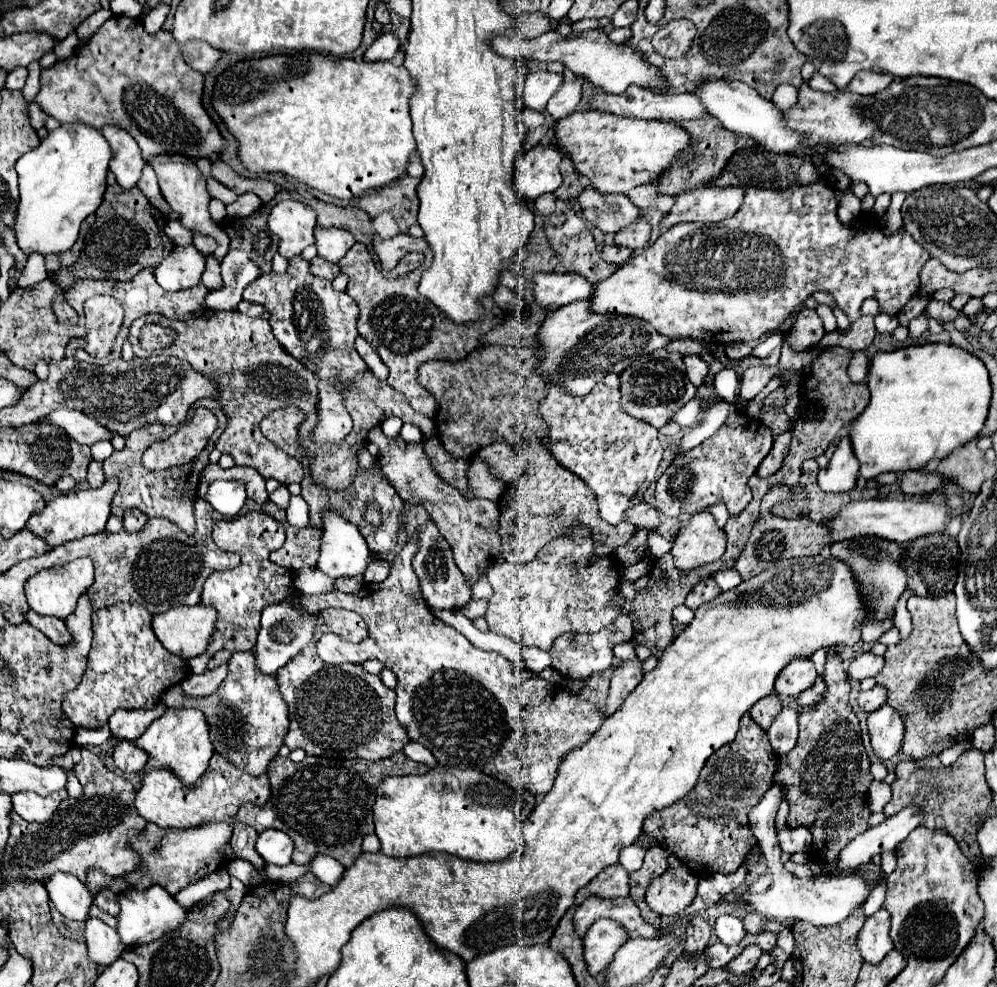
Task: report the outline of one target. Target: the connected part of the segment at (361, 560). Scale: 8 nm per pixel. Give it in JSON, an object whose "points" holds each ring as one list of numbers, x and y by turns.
{"points":[[334,512,324,514,320,564,318,568,330,578,364,576,370,564,370,550,364,536,354,524]]}

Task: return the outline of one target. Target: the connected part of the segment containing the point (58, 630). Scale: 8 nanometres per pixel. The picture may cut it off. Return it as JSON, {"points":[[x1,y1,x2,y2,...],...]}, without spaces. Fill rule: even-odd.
{"points":[[30,610,24,616,26,616,28,624,32,624,38,630,42,630,52,642,56,642,56,644,68,644,68,642,72,642,70,634,68,634,68,630,64,626,64,622,60,622,58,618,38,616,36,612,30,612]]}

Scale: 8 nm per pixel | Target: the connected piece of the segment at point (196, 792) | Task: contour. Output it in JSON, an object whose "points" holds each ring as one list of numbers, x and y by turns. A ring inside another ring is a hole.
{"points":[[214,754,202,782,192,786,182,784,180,778,170,768,158,768,142,776,142,788,138,790,134,806,146,822,154,822,160,828,192,828,200,826,204,820,230,820,238,808,246,802,266,804,270,800,268,774,250,776,246,770,236,768,226,756],[160,774,160,778,158,778],[160,780,160,782,158,782]]}

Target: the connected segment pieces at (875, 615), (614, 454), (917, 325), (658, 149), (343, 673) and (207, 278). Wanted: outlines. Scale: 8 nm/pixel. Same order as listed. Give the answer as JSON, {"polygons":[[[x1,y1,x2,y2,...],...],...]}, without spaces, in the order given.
{"polygons":[[[856,536,852,540,840,540,830,544,830,554,844,562,860,590,860,598,868,608,866,620,860,624,862,640,872,644,876,642,886,630,894,626,894,610,900,594,908,588,908,574,904,568,904,548,896,542,882,540,876,536]],[[604,382,596,384,588,396,572,396,570,392,562,390,558,384,552,384,548,388,546,398,540,402,538,416,548,424,550,430,548,438,542,440,544,448,552,454,556,462,560,462,560,466,568,468,590,486,590,490,596,494,598,500,600,518,608,524,620,524,624,520,624,512,636,506,642,500,648,486,656,480,656,470,660,466,664,452,658,438,658,430,624,412,620,390,608,388]],[[920,314,920,316,916,316,916,318,910,322,910,326,908,326,908,330,910,330,910,338,920,338,920,334,922,334,924,330,928,330,928,320,930,320,928,314]],[[574,110,556,122,556,138,572,156,576,170,588,176,592,186,604,194,626,194,636,186,654,182,672,166,678,152,690,146,688,132,678,124,614,116,602,110]],[[328,608,320,612,322,624,316,628,312,642,304,646,304,652,296,660,288,662,276,678,280,682,282,694,294,694,288,698,290,708,290,730,284,744,294,750,302,748,310,756,326,758,364,758,364,760,382,760,400,752,408,742,408,734,402,724,396,720,394,704,396,692,386,688,378,676,368,674,362,666,330,666,320,660,316,654,316,642,322,632,338,632,340,636,355,643,368,638,368,626,364,618,350,610]],[[210,254,206,256,206,270,202,274,202,282,210,288,210,290,216,290,222,286,222,278,220,278,220,260]]]}

